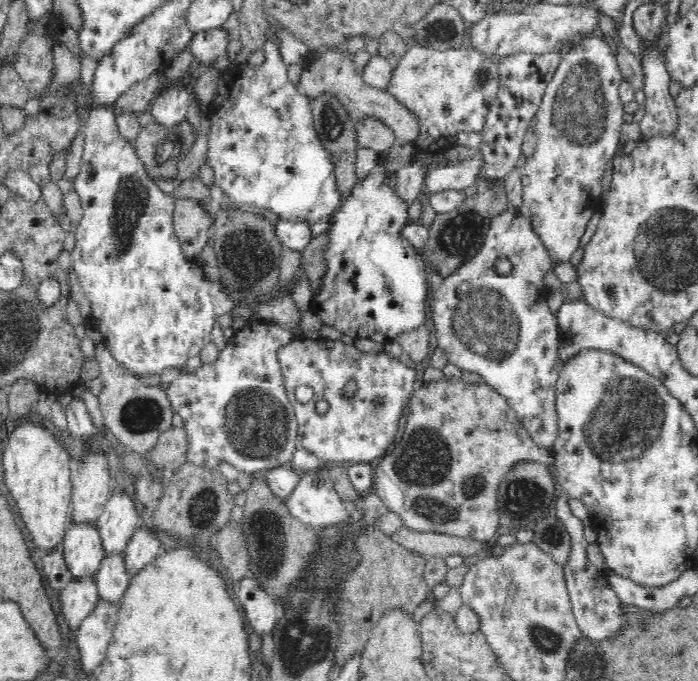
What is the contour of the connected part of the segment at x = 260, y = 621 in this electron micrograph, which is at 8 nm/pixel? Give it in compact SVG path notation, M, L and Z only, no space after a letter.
M242 578L236 583L234 596L244 610L243 619L258 638L274 636L274 628L278 620L284 616L284 610L274 602L274 598L266 595L256 579Z

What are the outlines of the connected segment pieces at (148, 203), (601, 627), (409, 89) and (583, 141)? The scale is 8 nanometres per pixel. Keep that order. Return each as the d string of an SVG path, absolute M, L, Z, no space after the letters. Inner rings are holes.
M114 106L105 107L91 107L86 110L85 122L83 131L84 135L84 153L82 154L82 162L80 166L80 172L78 176L74 178L74 188L80 197L80 207L83 209L83 216L80 222L78 222L78 228L74 230L76 243L74 250L71 252L71 260L74 272L80 282L82 290L88 302L90 302L90 318L89 325L94 330L98 330L98 334L102 334L103 343L105 347L112 353L114 359L116 359L121 365L126 367L131 373L137 377L144 378L152 374L161 374L165 368L180 368L189 358L192 356L200 355L202 348L208 344L210 339L210 333L216 318L222 314L231 313L233 309L241 299L229 296L223 291L223 286L218 284L213 286L211 281L207 281L201 268L198 267L197 262L189 258L175 234L173 225L173 212L175 209L175 200L172 195L168 195L156 185L156 183L150 179L148 172L145 170L143 163L137 158L135 152L135 145L129 140L126 140L118 130L116 125L117 111Z
M565 494L558 498L556 517L558 516L558 520L564 524L570 538L570 557L567 559L566 565L562 566L566 590L572 605L572 614L576 619L576 625L579 626L583 640L591 642L592 645L606 641L618 641L625 636L626 630L630 628L633 615L628 617L630 613L628 607L618 598L618 594L610 589L602 570L597 570L590 564L586 551L591 542L589 531L585 530L582 520L572 515L567 500L568 497Z
M414 46L404 54L393 74L386 91L404 105L418 121L418 134L414 138L416 153L431 157L440 152L452 151L458 132L481 132L488 111L494 104L499 90L499 62L494 57L468 49L433 50L432 46Z
M599 32L582 36L580 39L577 39L571 46L571 49L562 55L555 72L555 76L545 89L544 97L542 98L540 106L535 114L532 128L537 136L537 145L534 153L527 158L526 164L524 164L523 169L520 170L521 182L523 184L523 203L521 204L519 210L520 215L530 220L532 228L534 228L536 234L540 236L542 246L550 253L550 256L552 256L555 262L568 261L574 254L575 250L579 247L580 238L586 230L587 223L594 214L596 202L598 202L598 197L602 192L602 176L604 176L604 170L607 168L609 161L616 156L618 148L621 148L618 140L620 140L620 128L622 128L622 125L624 124L622 116L624 116L625 113L623 109L623 102L619 96L619 87L624 79L621 76L619 66L617 65L617 57L615 56L614 51L615 47L610 42L610 39Z

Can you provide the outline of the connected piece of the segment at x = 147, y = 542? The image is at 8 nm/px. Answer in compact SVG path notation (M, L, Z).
M139 526L122 552L127 575L132 578L140 574L146 566L152 565L161 551L160 537L157 537L157 534L150 531L148 527Z

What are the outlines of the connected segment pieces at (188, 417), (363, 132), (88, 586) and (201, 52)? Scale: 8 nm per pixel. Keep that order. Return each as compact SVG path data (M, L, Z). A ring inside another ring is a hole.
M250 318L218 351L218 358L213 363L204 364L192 373L180 370L179 376L164 391L172 405L172 412L184 420L182 429L186 433L187 462L212 470L218 470L226 462L254 476L260 470L287 465L298 446L297 420L284 386L277 352L293 340L290 329L265 319Z
M366 117L354 122L353 125L358 148L368 148L380 156L394 144L394 131L378 120Z
M93 577L70 581L60 591L60 614L66 626L73 633L80 630L80 623L95 609L98 602L98 589Z
M222 27L194 33L189 48L193 58L200 64L205 64L212 68L215 59L222 54L226 54L226 48L230 37L228 32Z

